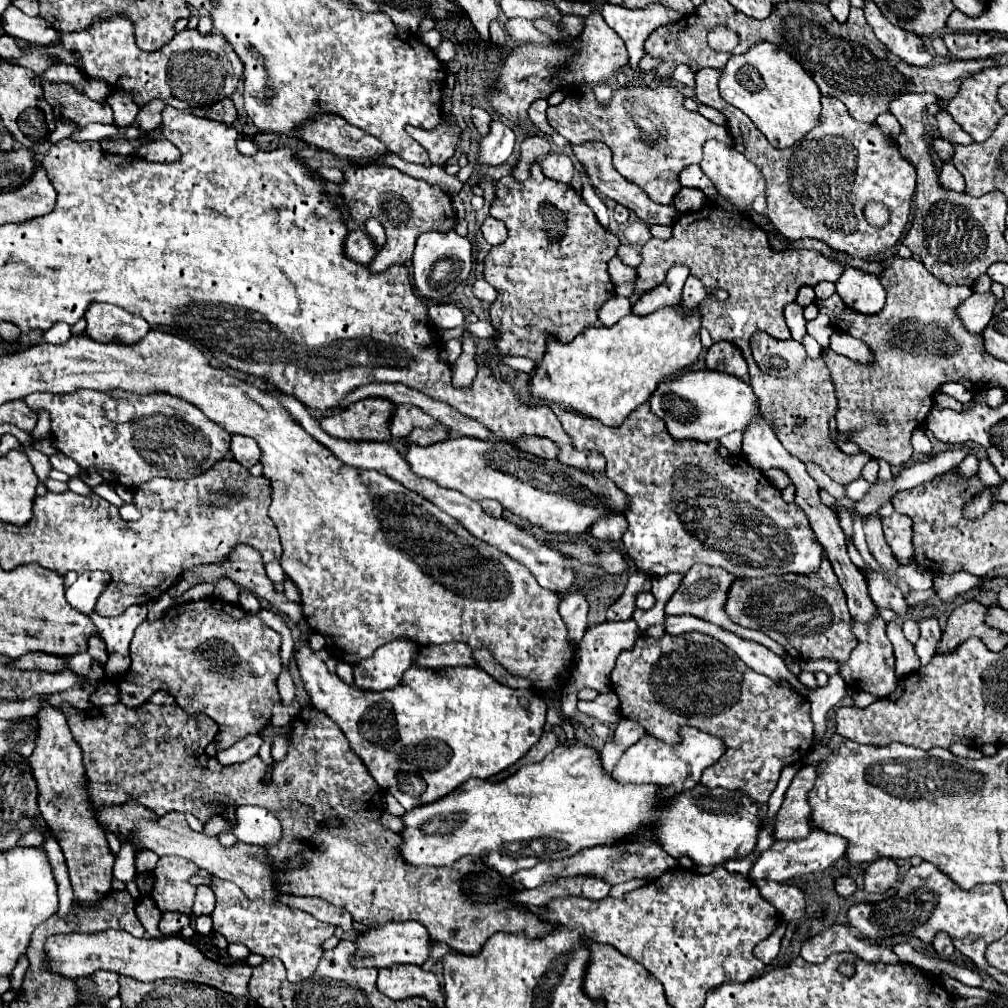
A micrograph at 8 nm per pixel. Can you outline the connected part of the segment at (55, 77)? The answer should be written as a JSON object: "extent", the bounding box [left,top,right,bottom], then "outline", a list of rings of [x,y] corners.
{"extent":[43,64,83,92],"outline":[[[53,64],[49,66],[45,72],[43,72],[45,80],[51,82],[51,84],[61,84],[61,82],[67,82],[71,84],[73,88],[77,88],[79,92],[83,92],[83,74],[75,68],[75,66],[69,66],[69,64]]]}

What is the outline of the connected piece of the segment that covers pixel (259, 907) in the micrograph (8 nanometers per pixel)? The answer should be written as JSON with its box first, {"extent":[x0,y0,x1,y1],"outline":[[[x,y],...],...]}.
{"extent":[211,876,335,982],"outline":[[[211,876],[211,882],[213,882],[215,898],[217,898],[215,910],[211,914],[213,932],[223,934],[229,944],[233,942],[245,944],[253,954],[261,954],[265,958],[271,958],[271,956],[279,958],[285,964],[287,976],[291,982],[303,982],[313,976],[319,964],[319,958],[323,954],[319,950],[319,944],[333,936],[335,926],[325,924],[313,918],[311,914],[289,908],[289,906],[273,906],[273,904],[257,902],[257,900],[255,902],[247,900],[245,894],[229,880],[219,880],[217,876]]]}

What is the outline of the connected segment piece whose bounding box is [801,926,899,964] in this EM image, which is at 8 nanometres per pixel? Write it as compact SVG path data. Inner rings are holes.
M845 926L825 928L817 936L809 938L803 944L801 956L807 962L819 964L819 962L827 960L831 954L837 954L837 952L851 952L865 962L883 962L883 964L897 964L899 962L899 958L895 956L893 950L875 946L867 940L861 940Z

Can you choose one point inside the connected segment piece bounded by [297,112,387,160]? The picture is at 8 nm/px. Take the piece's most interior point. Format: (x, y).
(326, 131)

